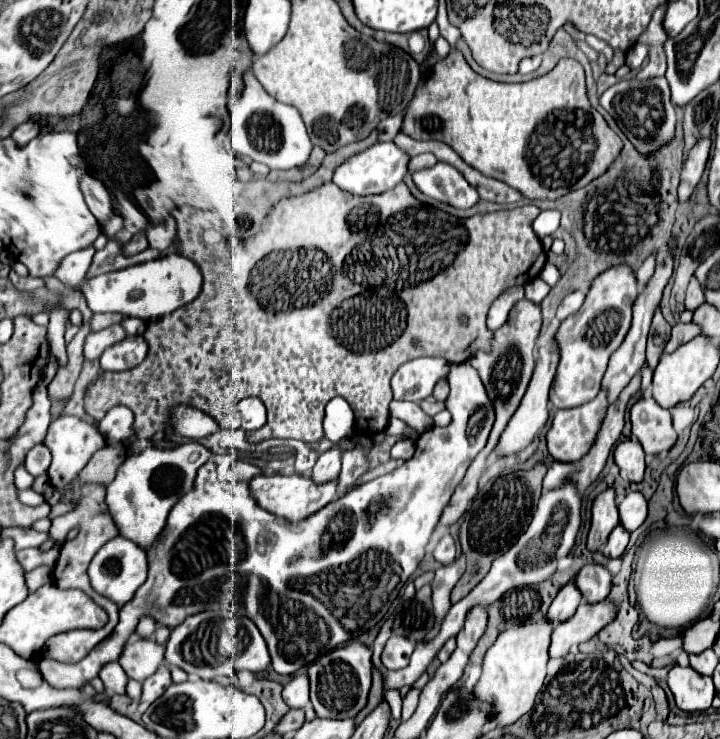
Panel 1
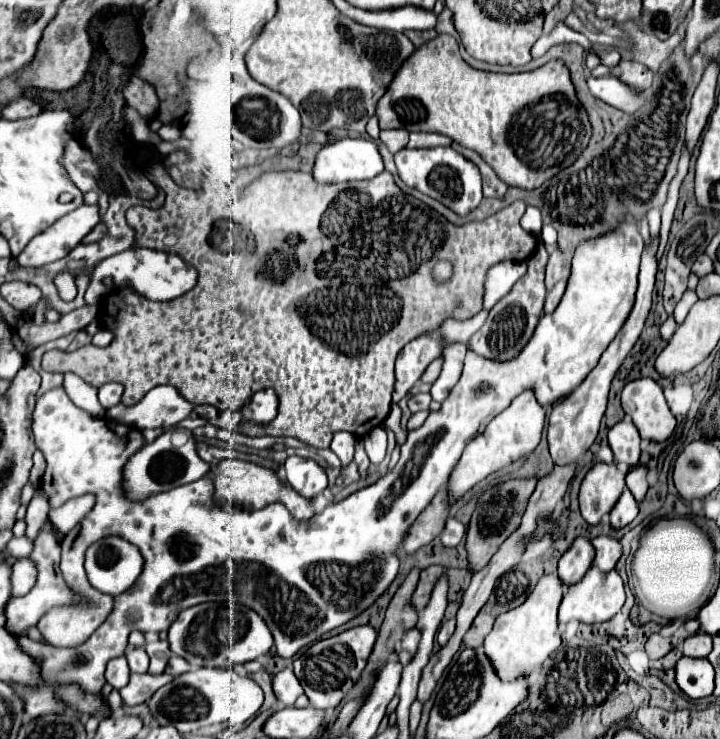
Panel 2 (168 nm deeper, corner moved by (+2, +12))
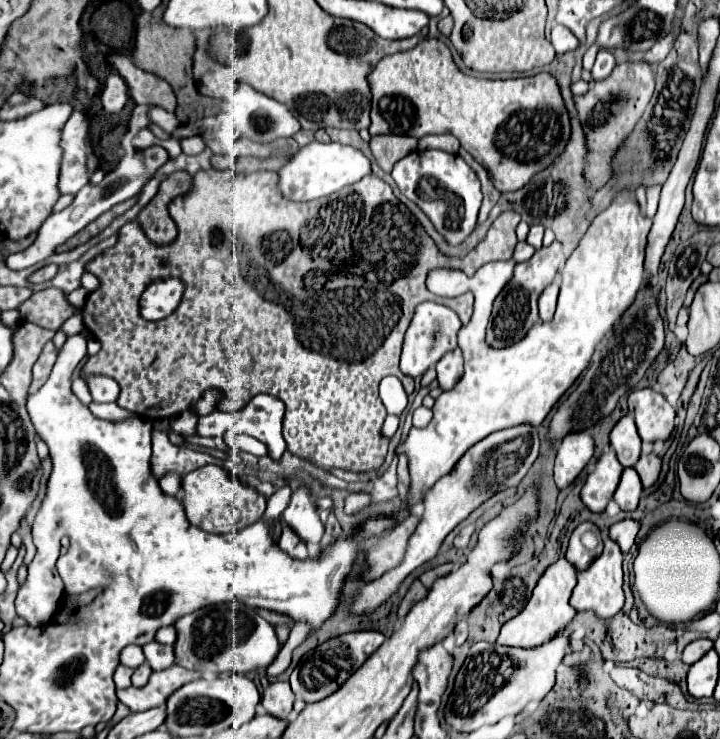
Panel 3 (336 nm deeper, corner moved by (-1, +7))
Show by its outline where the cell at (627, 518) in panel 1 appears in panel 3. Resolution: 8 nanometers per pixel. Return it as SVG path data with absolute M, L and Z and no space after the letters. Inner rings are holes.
M653 453L641 455L641 459L635 465L635 471L637 471L637 475L639 475L641 483L643 483L643 489L649 489L657 481L657 477L659 477L661 459L657 455L653 455Z

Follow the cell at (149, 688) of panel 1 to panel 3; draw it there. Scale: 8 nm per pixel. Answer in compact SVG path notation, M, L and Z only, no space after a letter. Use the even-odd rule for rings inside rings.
M151 641L149 645L143 647L143 653L145 653L147 663L151 665L153 671L167 669L167 667L171 667L175 663L175 653L173 653L171 645L163 645L163 643Z

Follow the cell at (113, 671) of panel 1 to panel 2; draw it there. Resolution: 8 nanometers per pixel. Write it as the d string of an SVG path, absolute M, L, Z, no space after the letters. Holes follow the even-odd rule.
M124 656L120 658L114 658L108 662L108 668L106 668L106 680L112 688L120 690L122 686L128 684L128 676L130 676L130 670L128 670L128 662Z

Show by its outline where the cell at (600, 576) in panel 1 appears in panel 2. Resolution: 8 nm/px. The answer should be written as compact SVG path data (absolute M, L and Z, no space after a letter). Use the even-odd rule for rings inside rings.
M598 536L592 540L594 548L596 548L596 556L594 556L594 566L600 568L602 572L608 572L616 566L616 562L622 556L622 544L618 538L612 536Z

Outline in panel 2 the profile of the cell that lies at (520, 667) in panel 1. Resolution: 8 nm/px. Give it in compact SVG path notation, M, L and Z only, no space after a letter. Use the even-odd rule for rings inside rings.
M546 574L538 580L532 594L514 610L500 614L494 622L492 632L486 636L484 650L492 660L498 676L502 680L516 680L518 676L530 676L530 672L540 666L558 646L560 646L560 632L558 632L558 606L564 594L564 584L558 574Z

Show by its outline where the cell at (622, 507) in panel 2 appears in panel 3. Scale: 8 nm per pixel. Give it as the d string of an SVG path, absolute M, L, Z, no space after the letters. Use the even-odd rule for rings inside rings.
M625 469L621 475L621 483L615 491L615 503L623 509L623 511L635 511L637 503L639 503L639 495L641 495L641 481L635 473L635 469Z

